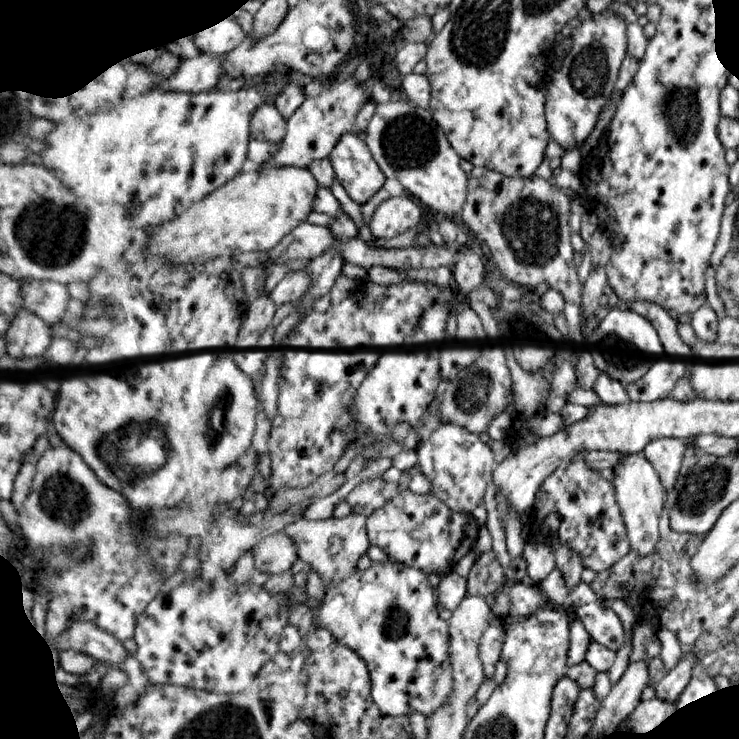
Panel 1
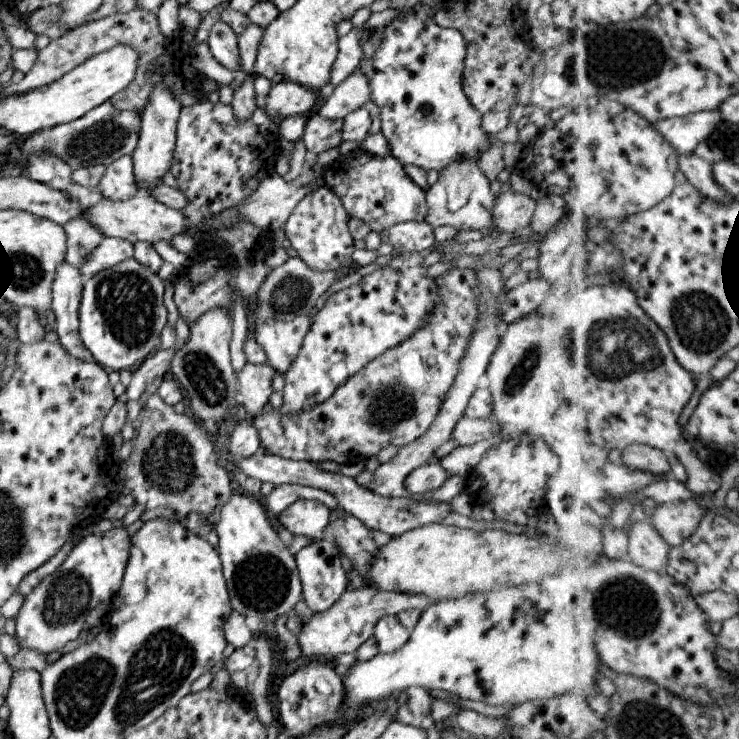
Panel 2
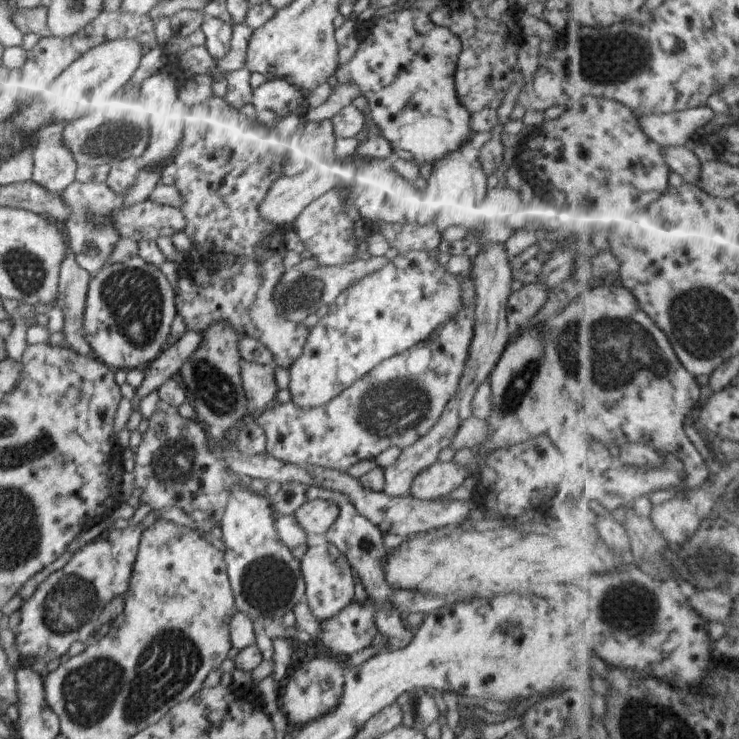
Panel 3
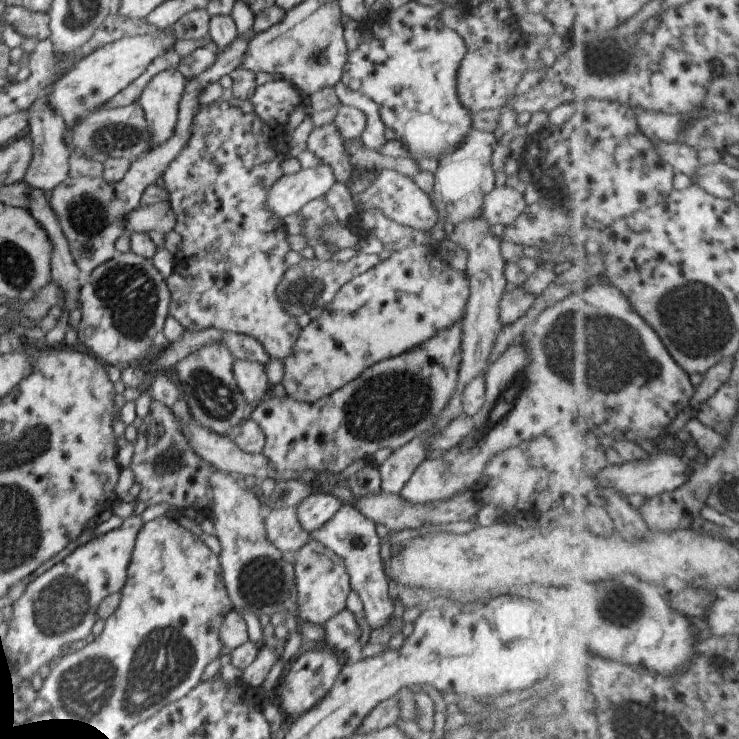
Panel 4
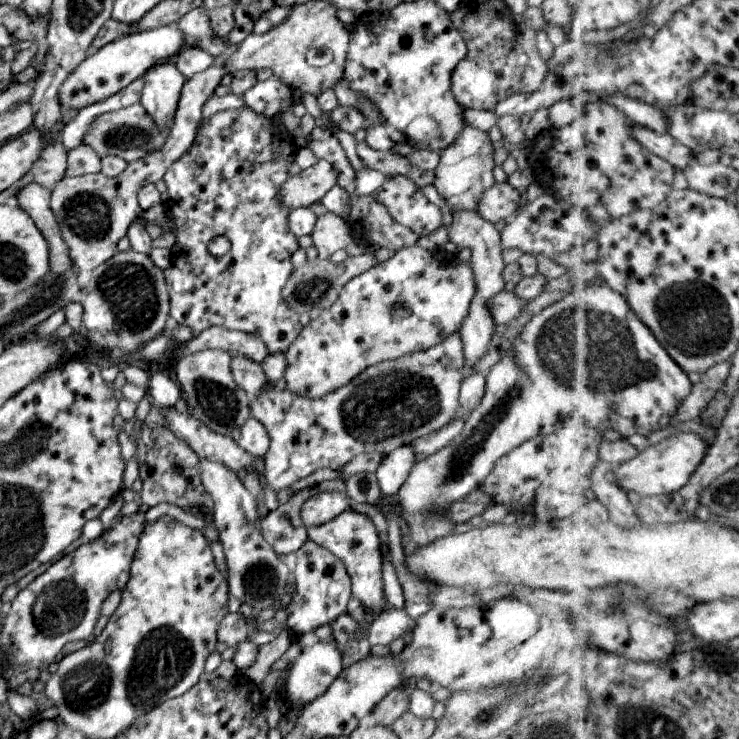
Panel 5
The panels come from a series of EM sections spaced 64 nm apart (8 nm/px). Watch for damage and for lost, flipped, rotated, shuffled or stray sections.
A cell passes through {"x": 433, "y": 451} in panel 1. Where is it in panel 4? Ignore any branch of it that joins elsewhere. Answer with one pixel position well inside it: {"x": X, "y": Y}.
{"x": 317, "y": 214}

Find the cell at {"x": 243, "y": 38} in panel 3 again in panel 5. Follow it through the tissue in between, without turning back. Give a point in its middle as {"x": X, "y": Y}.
{"x": 94, "y": 213}

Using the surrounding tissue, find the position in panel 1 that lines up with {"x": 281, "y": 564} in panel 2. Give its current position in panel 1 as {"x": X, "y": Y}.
{"x": 396, "y": 164}

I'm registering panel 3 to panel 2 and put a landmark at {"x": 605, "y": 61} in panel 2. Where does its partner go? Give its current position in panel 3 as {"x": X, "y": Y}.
{"x": 599, "y": 60}

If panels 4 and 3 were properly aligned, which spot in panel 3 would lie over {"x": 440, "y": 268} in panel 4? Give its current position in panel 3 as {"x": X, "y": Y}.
{"x": 446, "y": 269}

